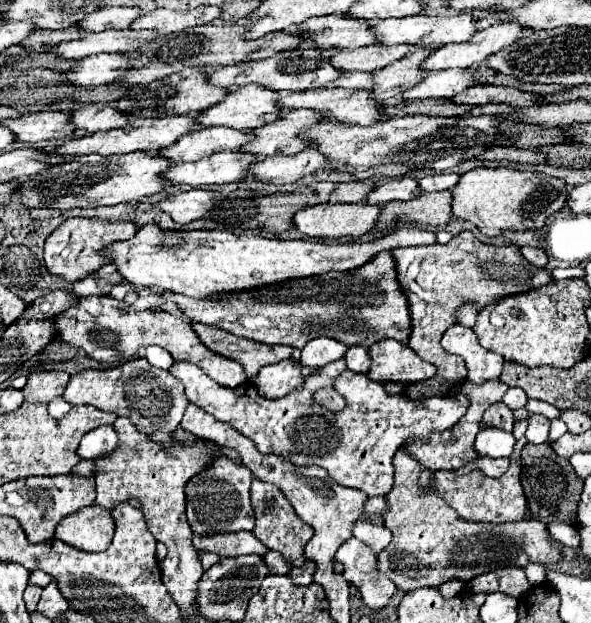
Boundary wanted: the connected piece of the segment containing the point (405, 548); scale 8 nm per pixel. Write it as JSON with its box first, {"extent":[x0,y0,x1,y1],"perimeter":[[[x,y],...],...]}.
{"extent":[384,449,562,593],"perimeter":[[[402,449],[394,455],[394,469],[396,469],[396,471],[394,471],[394,487],[392,487],[392,491],[386,495],[386,499],[388,499],[388,513],[384,515],[384,523],[386,523],[386,527],[392,531],[392,540],[385,549],[390,553],[390,555],[388,555],[388,561],[386,561],[386,563],[388,563],[388,579],[396,585],[396,589],[408,593],[408,591],[420,589],[420,587],[440,587],[444,581],[450,581],[450,579],[460,579],[460,581],[468,583],[470,579],[474,579],[474,577],[478,577],[478,575],[482,575],[482,573],[488,573],[488,571],[492,571],[492,569],[500,569],[500,567],[522,567],[522,569],[524,569],[528,563],[550,565],[550,563],[562,561],[560,545],[558,545],[556,541],[550,539],[548,525],[544,525],[544,523],[540,523],[540,521],[536,521],[536,519],[524,519],[524,521],[516,521],[516,523],[500,523],[500,525],[468,523],[468,521],[464,521],[462,517],[458,517],[458,513],[456,513],[448,503],[444,503],[444,499],[440,499],[440,497],[436,495],[434,489],[432,489],[430,493],[426,493],[426,495],[420,495],[420,491],[418,491],[418,475],[420,475],[422,465],[420,465],[416,459],[412,459],[410,455],[406,455]]]}

